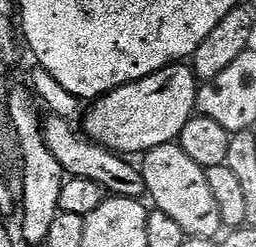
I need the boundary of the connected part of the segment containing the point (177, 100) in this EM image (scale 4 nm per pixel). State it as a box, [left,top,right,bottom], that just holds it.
[84,62,199,154]

